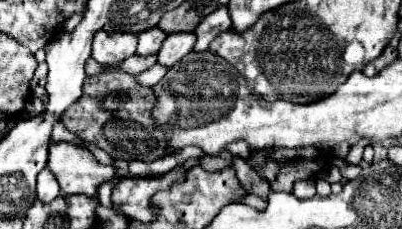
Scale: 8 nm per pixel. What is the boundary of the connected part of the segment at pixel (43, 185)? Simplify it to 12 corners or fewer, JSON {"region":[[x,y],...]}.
{"region":[[50,168],[38,174],[38,198],[48,204],[60,194]]}

